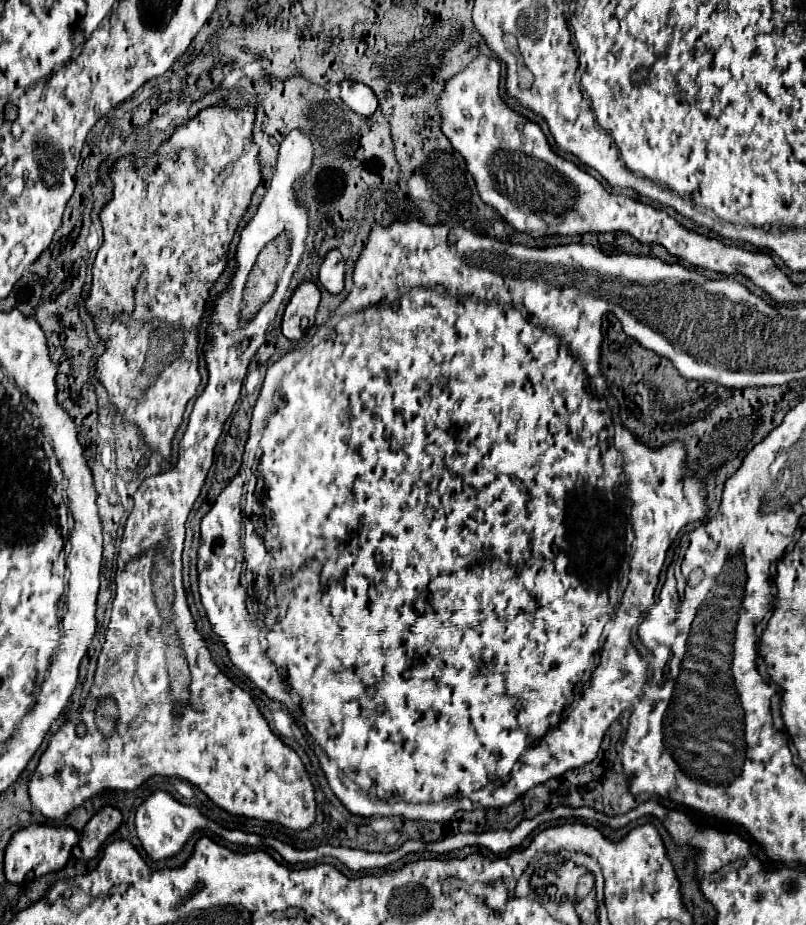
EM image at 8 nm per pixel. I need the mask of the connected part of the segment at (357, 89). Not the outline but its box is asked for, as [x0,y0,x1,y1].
[339,80,377,116]

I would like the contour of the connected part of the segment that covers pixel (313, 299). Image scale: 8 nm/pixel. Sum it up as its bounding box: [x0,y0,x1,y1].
[281,280,321,340]

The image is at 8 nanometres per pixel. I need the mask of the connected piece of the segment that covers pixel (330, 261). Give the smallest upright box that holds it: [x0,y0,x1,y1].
[319,250,345,294]

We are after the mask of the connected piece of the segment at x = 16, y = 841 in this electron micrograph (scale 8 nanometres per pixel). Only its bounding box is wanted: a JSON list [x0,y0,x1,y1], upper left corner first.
[5,824,79,882]

